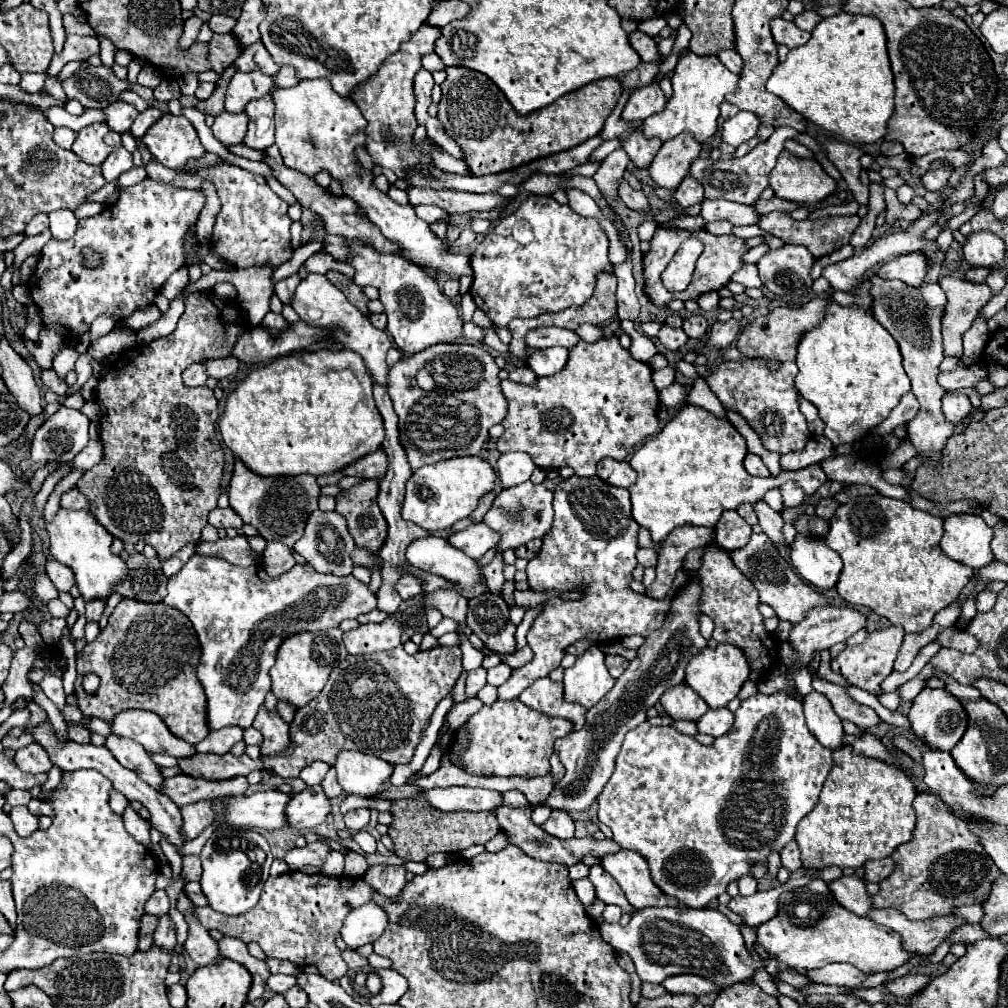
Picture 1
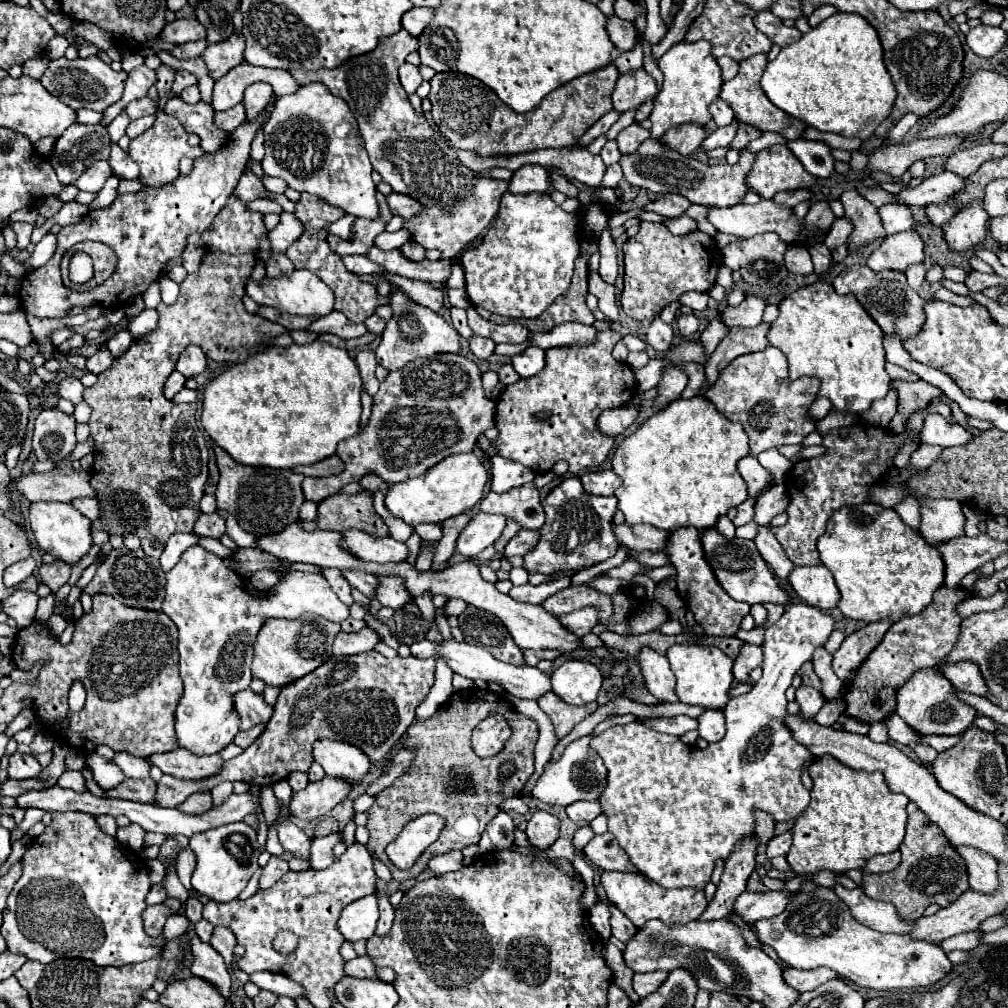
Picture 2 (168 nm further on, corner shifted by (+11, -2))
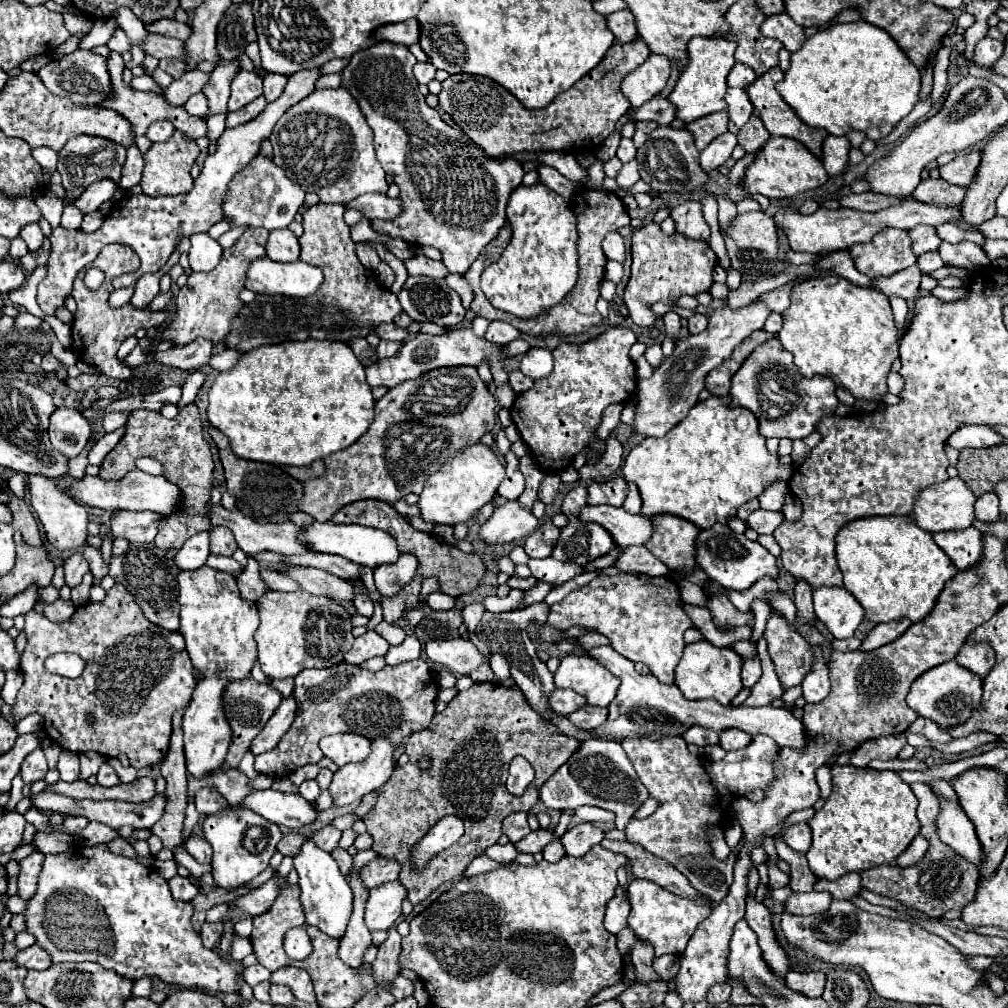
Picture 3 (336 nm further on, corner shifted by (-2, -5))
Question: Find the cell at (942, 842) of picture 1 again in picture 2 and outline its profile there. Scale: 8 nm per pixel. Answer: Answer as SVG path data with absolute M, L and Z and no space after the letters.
M910 802L906 806L906 812L908 812L908 824L906 824L908 832L902 842L902 862L892 872L884 874L862 872L862 890L874 900L894 904L902 918L916 920L924 914L924 910L930 904L948 906L970 886L964 860L950 846L944 832L940 832L940 828L932 824L916 804Z

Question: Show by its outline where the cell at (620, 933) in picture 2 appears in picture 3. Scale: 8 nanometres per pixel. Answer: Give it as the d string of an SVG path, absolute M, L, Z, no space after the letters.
M637 941L635 943L635 947L633 947L633 951L631 951L631 961L633 961L633 965L635 965L635 969L637 969L637 981L641 983L641 981L645 981L645 983L649 983L649 981L653 981L653 979L659 979L659 975L653 971L653 947L651 947L651 943L645 943L645 941Z

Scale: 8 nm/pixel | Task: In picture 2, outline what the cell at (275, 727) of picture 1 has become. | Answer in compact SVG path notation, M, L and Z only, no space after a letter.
M246 688L244 692L236 692L234 708L240 716L240 730L248 730L256 724L266 724L272 716L272 706L264 702L262 694Z

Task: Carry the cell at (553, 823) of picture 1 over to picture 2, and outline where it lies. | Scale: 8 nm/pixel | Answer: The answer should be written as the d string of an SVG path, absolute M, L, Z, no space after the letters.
M534 812L532 818L528 820L528 828L526 828L526 836L528 842L540 850L546 850L548 846L552 846L556 842L558 834L558 824L560 820L548 812Z

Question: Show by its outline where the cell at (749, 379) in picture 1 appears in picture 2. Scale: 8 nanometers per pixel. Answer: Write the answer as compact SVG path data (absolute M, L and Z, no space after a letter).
M768 346L766 350L732 360L704 396L722 416L744 426L744 432L750 438L750 454L756 456L762 450L782 444L802 444L802 440L816 430L816 422L810 418L808 408L816 400L818 390L820 380L790 380L786 358L778 348Z

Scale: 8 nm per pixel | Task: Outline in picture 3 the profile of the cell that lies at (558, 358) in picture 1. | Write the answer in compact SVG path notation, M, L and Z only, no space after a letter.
M529 349L521 359L521 371L531 379L547 377L553 371L553 355L549 349Z

